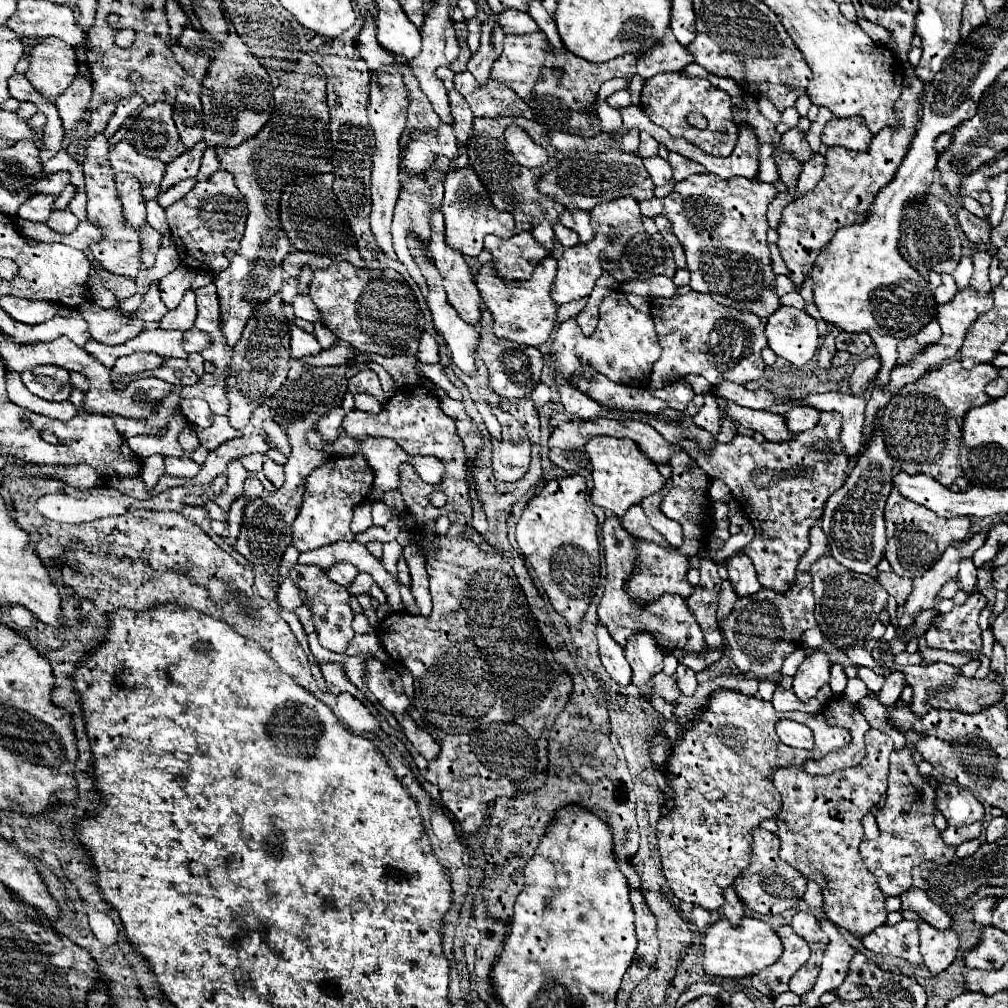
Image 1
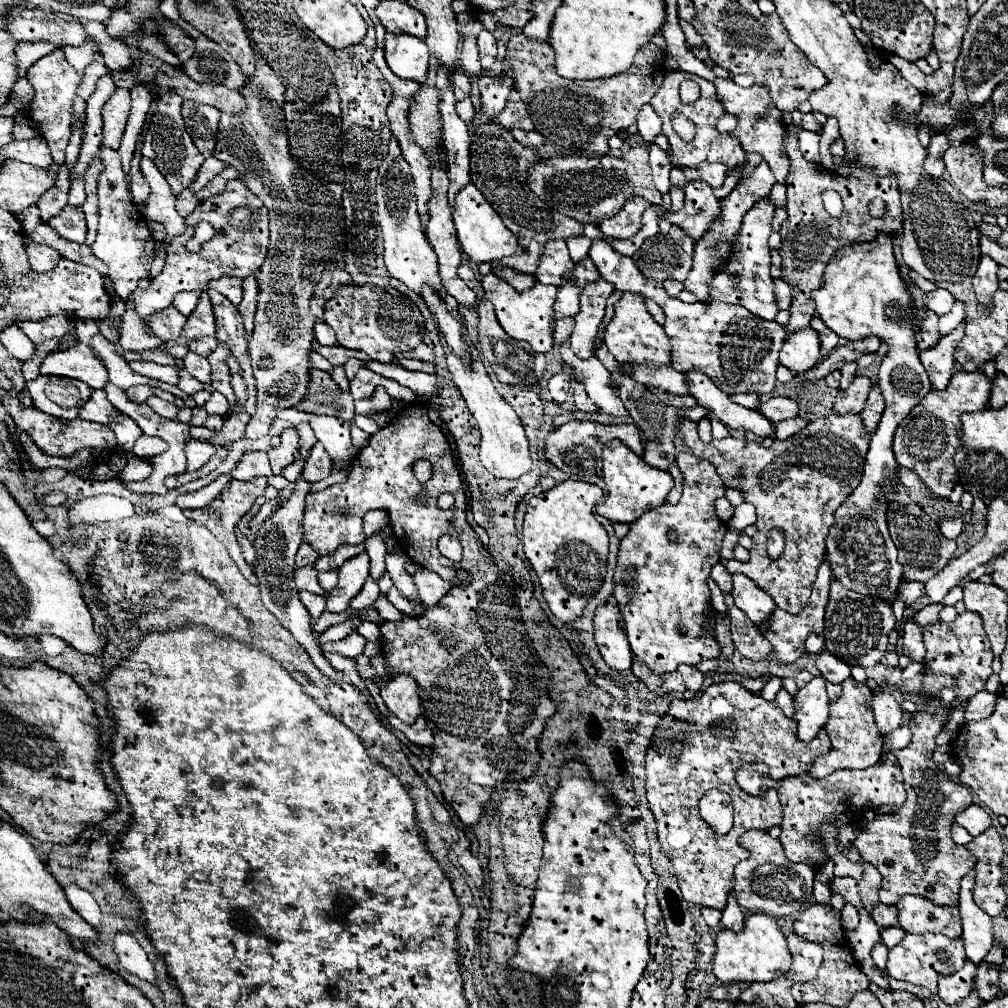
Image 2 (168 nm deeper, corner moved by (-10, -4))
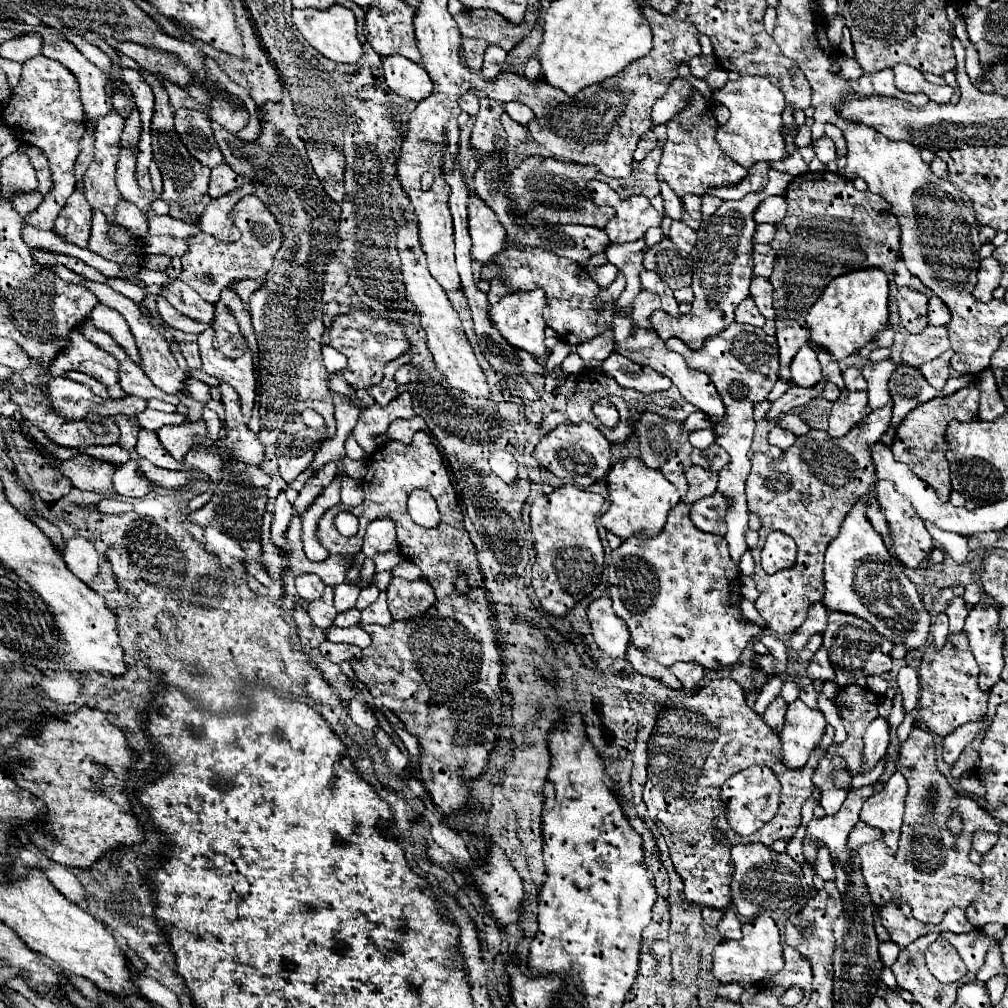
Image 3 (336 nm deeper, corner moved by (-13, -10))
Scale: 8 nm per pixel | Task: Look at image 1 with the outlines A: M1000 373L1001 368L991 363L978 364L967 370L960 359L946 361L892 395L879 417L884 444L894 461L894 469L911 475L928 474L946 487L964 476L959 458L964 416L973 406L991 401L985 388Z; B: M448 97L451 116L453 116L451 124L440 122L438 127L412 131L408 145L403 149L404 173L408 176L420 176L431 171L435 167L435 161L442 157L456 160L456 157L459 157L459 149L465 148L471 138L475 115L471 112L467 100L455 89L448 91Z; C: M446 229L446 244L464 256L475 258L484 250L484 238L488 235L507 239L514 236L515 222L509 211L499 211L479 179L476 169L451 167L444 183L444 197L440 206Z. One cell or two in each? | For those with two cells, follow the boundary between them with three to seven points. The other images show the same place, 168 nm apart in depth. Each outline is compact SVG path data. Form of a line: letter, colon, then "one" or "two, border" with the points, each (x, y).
A: one
B: one
C: one

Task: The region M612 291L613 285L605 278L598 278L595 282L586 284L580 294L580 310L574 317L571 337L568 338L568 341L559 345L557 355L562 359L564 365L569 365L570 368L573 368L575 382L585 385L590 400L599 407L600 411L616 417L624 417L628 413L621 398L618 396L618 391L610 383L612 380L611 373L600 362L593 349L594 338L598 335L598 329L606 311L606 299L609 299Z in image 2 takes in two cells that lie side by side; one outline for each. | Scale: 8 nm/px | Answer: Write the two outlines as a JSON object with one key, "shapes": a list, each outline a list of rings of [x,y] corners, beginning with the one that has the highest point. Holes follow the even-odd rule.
{"shapes":[[[[605,278],[589,282],[580,294],[580,310],[574,317],[574,327],[571,337],[572,352],[577,358],[594,356],[593,341],[598,335],[598,329],[606,311],[606,299],[609,299],[613,285]]],[[[569,341],[562,342],[558,349],[557,355],[564,365],[573,368],[575,382],[585,385],[590,400],[599,407],[600,411],[616,417],[628,415],[618,391],[610,383],[611,373],[597,355],[594,354],[586,359],[577,358],[572,352],[572,344]]]]}

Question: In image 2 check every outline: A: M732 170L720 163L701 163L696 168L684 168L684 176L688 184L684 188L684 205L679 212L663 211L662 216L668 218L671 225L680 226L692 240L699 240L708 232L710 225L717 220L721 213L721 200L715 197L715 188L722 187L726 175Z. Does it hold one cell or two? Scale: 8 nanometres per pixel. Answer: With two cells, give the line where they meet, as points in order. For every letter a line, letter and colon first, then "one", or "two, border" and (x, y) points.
A: two, border (688, 182), (702, 180), (714, 188)

